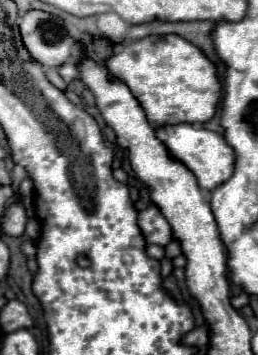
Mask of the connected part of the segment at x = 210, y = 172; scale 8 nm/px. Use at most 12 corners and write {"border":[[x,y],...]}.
{"border":[[165,125],[157,137],[201,189],[233,175],[235,151],[203,125]]}

